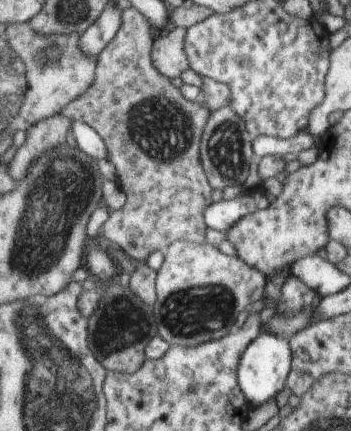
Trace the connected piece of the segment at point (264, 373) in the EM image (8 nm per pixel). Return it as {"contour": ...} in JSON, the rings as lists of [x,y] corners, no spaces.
{"contour":[[[262,332],[249,344],[241,356],[237,379],[242,392],[251,402],[253,408],[262,408],[262,404],[270,404],[270,400],[278,400],[282,392],[286,392],[292,371],[293,351],[290,339],[284,339],[274,333]]]}

